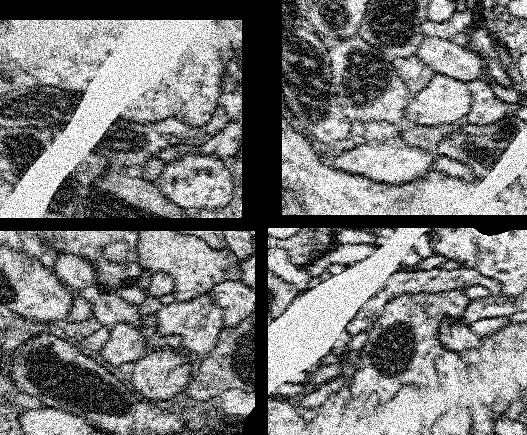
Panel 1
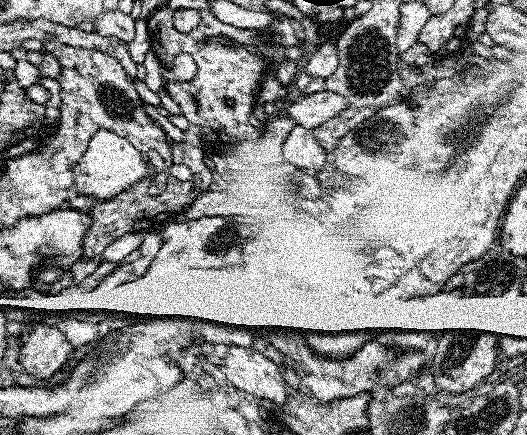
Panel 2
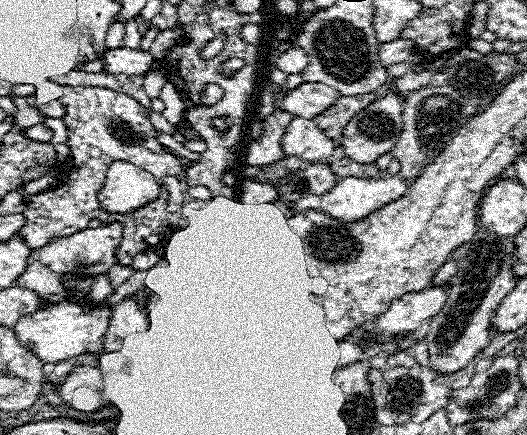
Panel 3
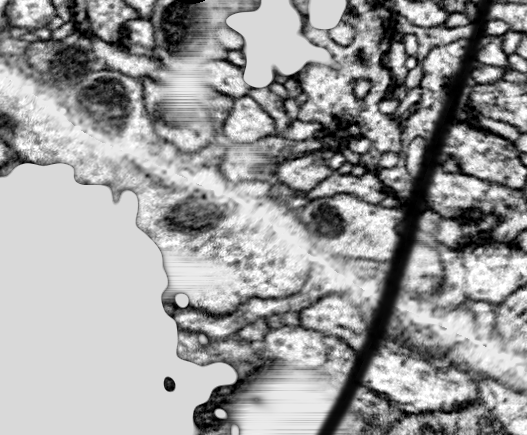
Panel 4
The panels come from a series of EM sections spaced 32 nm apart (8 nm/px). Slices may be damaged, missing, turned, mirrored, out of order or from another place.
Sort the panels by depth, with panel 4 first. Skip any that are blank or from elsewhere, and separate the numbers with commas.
4, 3, 2, 1

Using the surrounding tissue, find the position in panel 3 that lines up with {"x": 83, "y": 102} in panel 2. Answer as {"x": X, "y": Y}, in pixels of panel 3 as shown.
{"x": 92, "y": 137}

